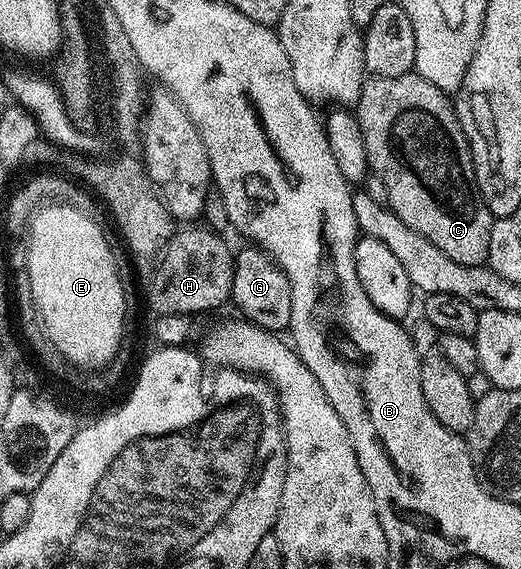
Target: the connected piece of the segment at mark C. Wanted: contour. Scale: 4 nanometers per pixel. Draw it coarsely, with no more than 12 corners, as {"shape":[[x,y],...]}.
{"shape":[[369,76],[355,115],[372,175],[411,230],[489,259],[450,93]]}

